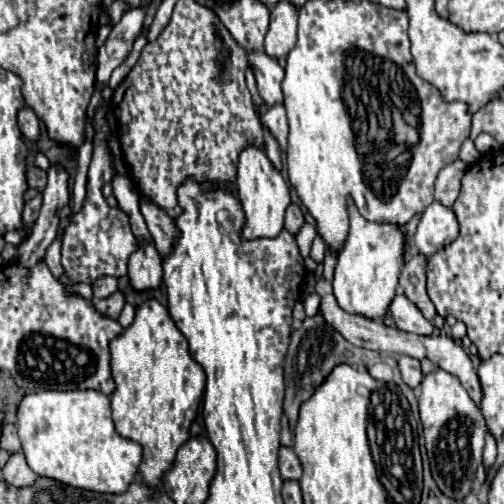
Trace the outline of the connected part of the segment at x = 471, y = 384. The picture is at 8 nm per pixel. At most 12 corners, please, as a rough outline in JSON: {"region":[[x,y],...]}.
{"region":[[333,294],[321,312],[353,346],[429,358],[453,372],[479,406],[469,354],[451,336],[417,336],[345,312]]}

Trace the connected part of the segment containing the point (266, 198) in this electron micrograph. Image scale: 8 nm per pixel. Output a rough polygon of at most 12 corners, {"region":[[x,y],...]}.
{"region":[[265,148],[237,162],[245,238],[273,238],[291,204]]}

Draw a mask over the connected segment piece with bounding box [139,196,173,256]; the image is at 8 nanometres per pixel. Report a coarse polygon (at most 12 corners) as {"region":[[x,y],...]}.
{"region":[[145,196],[139,198],[159,254],[173,244],[173,220]]}

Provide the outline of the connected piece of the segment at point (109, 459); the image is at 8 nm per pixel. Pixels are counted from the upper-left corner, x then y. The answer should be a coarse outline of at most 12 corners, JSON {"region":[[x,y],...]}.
{"region":[[45,390],[19,404],[31,470],[125,492],[141,444],[109,396]]}

